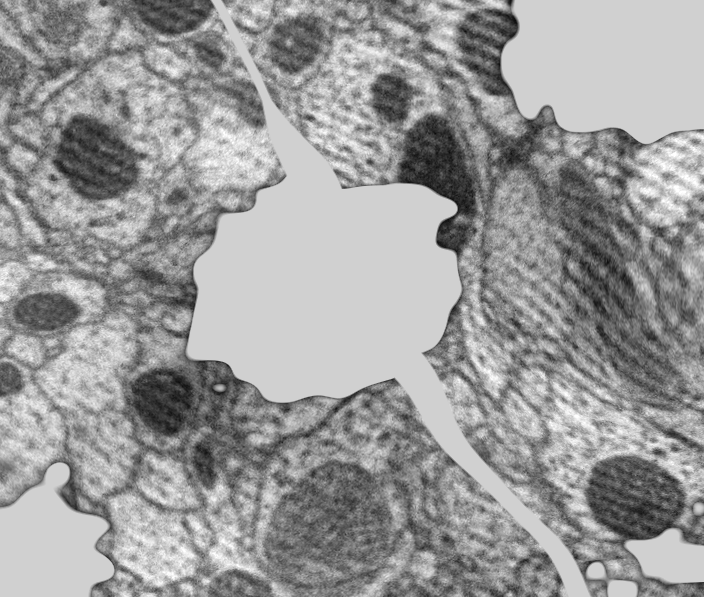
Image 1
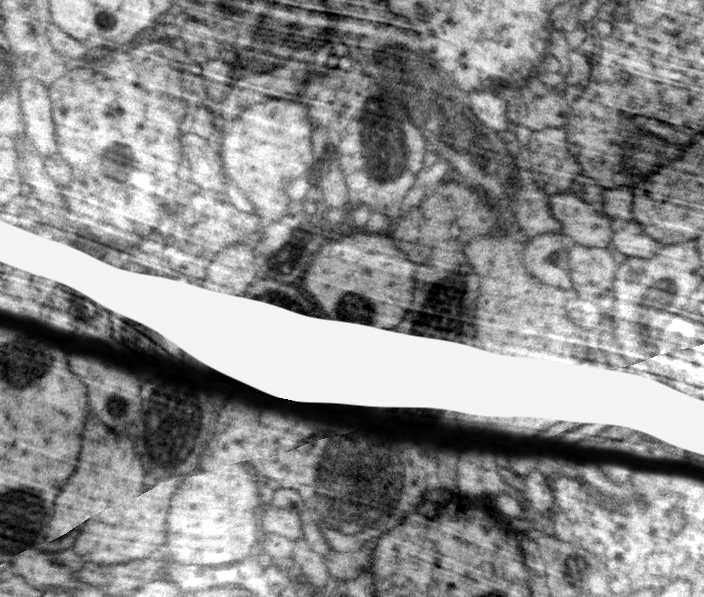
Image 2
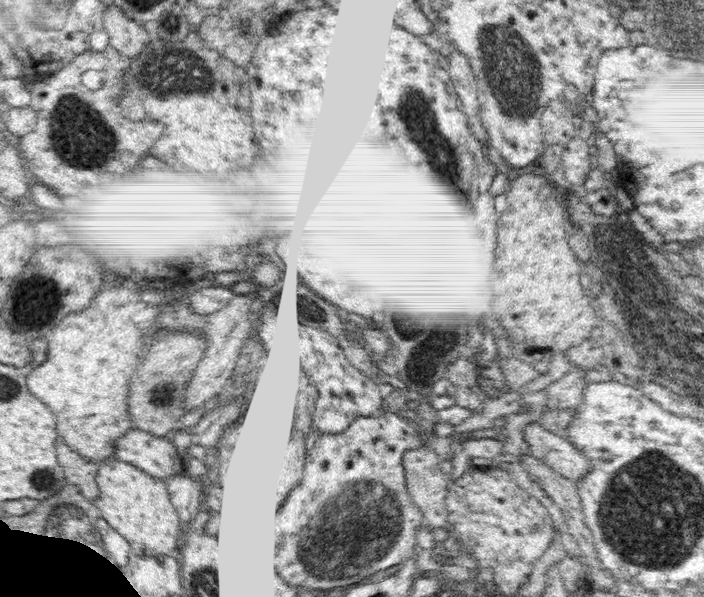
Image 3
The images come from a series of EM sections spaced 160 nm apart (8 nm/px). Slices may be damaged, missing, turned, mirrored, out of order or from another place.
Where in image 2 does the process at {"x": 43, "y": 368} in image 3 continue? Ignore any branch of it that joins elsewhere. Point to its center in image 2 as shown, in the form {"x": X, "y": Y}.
{"x": 127, "y": 518}

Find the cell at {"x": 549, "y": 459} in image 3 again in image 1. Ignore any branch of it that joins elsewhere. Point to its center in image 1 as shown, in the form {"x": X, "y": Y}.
{"x": 524, "y": 419}

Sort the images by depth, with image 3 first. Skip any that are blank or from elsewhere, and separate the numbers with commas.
3, 1, 2

